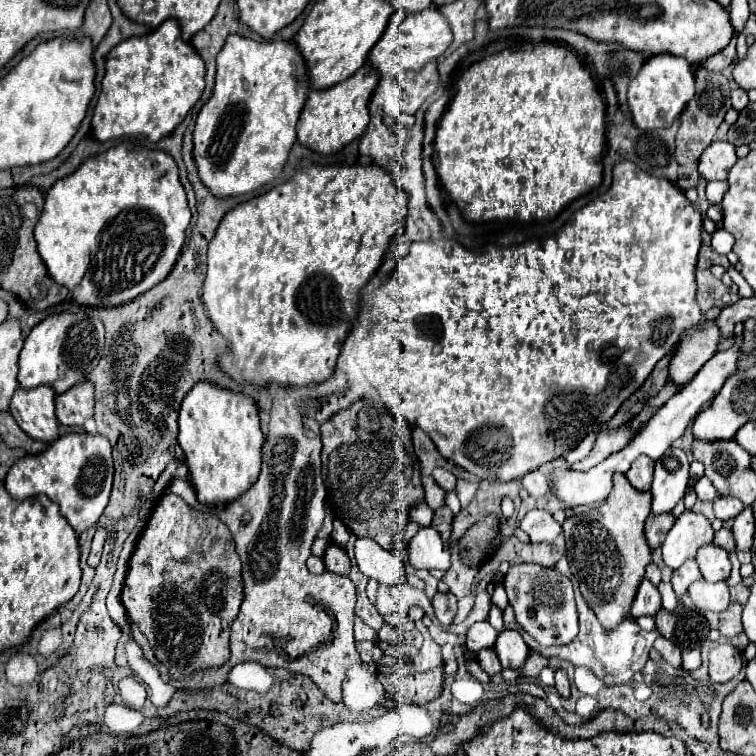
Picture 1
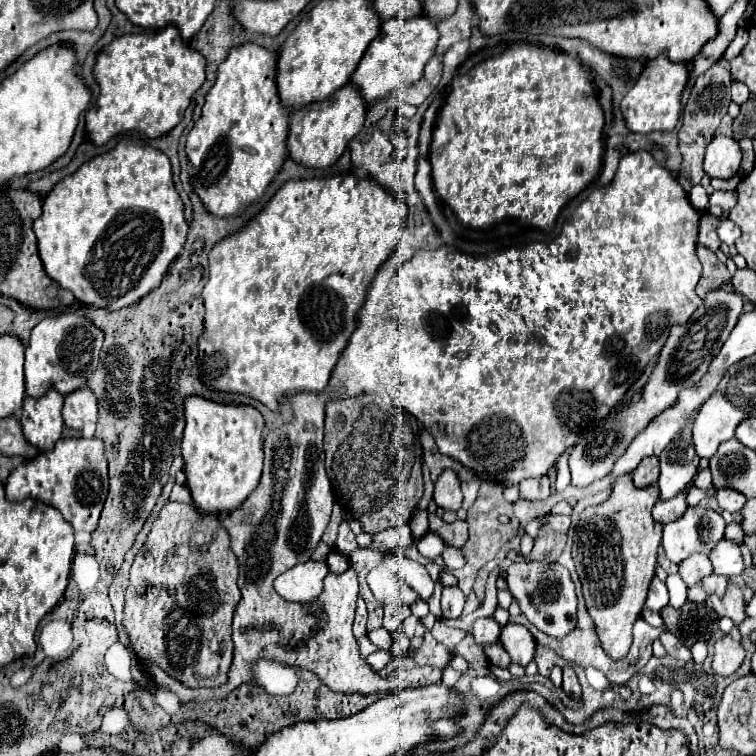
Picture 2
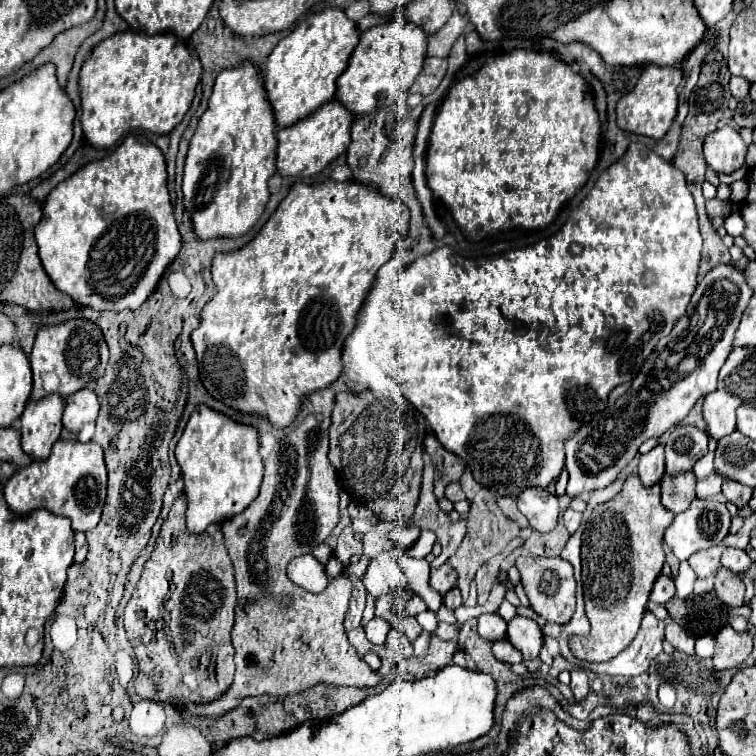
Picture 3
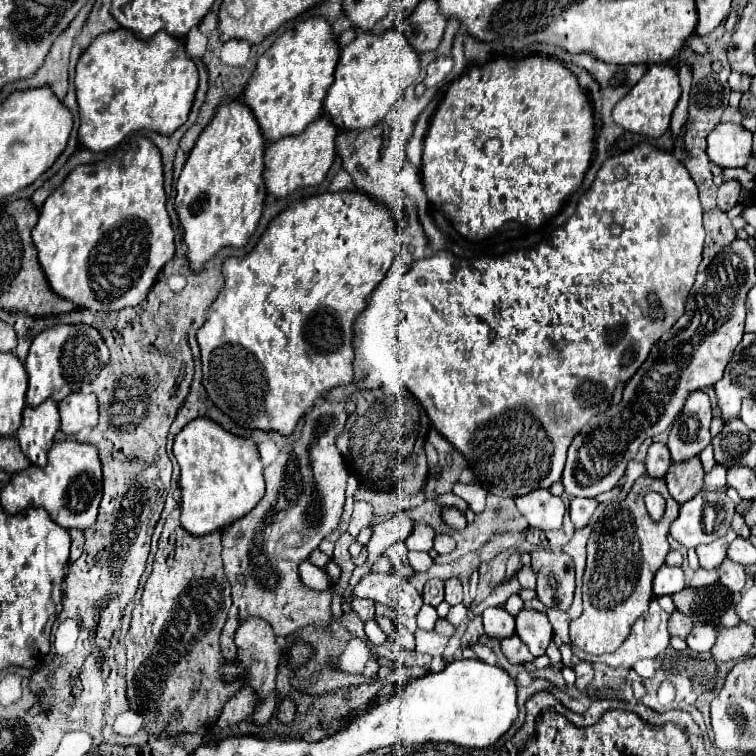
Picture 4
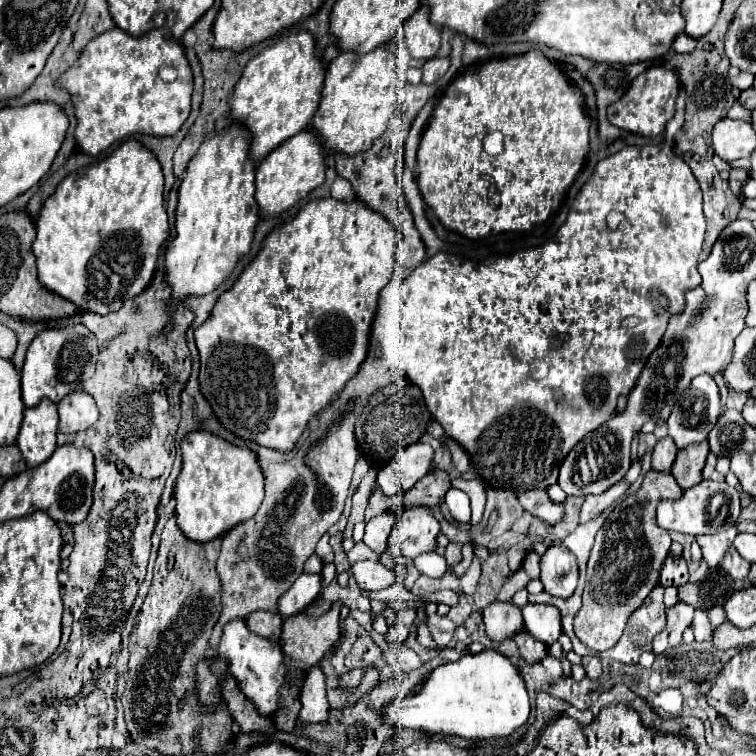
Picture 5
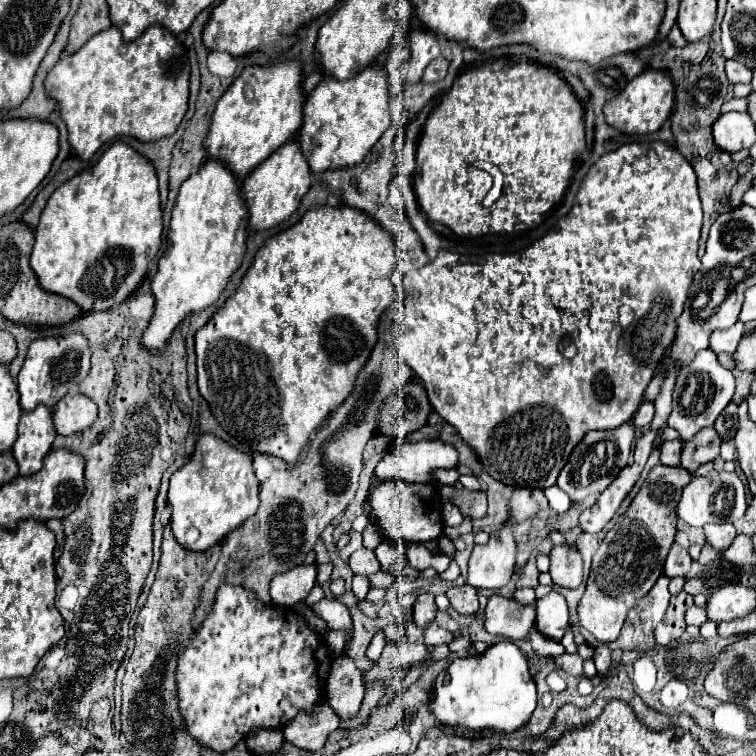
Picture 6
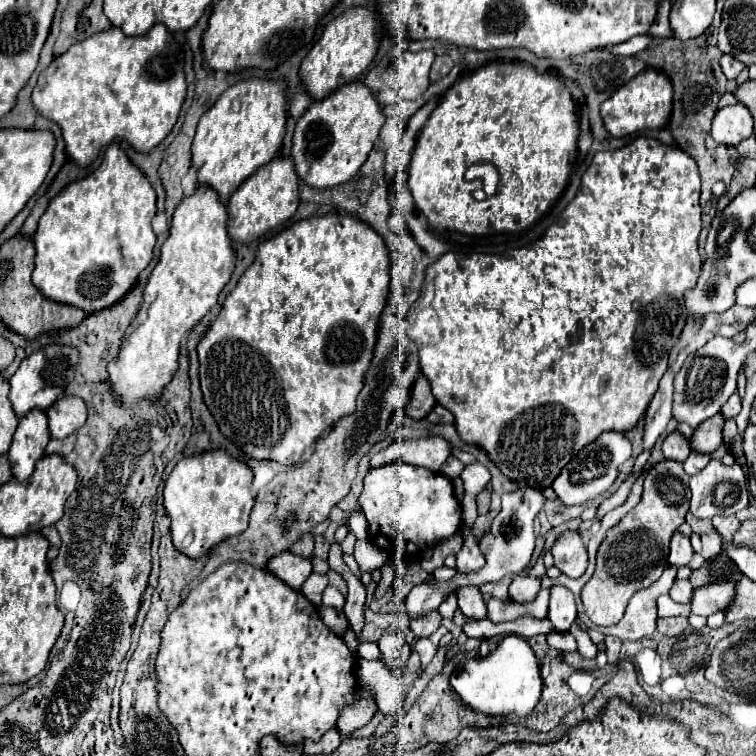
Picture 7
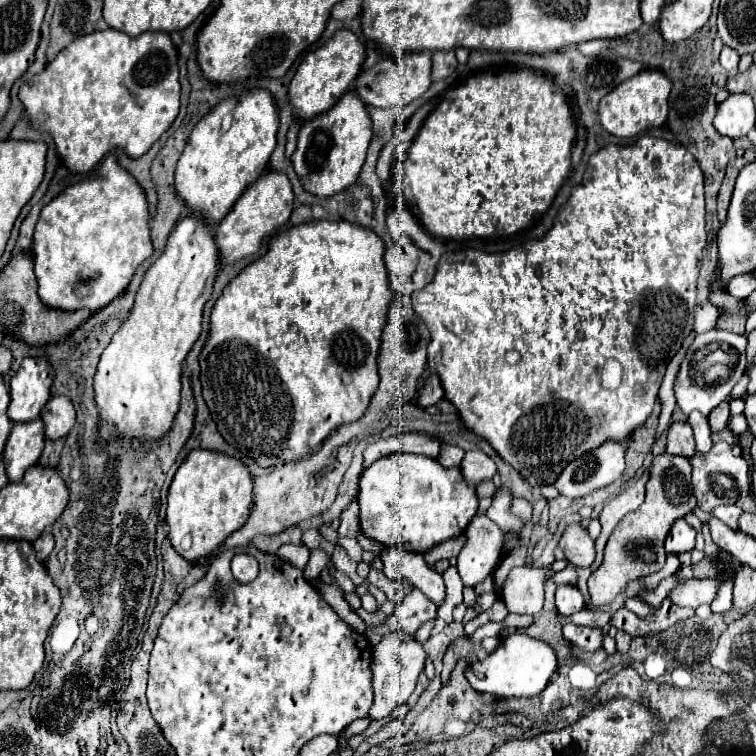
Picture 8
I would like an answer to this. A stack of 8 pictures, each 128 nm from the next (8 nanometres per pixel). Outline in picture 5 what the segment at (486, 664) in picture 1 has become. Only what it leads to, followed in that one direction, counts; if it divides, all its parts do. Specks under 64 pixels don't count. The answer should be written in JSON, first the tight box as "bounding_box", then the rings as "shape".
{"bounding_box":[514,630,546,664],"shape":[[[520,630],[520,634],[516,634],[514,638],[520,656],[526,660],[526,664],[536,664],[546,656],[546,646],[538,640],[534,640],[526,630]]]}

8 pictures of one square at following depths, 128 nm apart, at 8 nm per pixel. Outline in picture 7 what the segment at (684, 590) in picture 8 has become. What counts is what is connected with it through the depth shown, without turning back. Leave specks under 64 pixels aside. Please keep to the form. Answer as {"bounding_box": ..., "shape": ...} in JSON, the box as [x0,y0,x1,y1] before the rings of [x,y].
{"bounding_box":[692,582,736,616],"shape":[[[720,582],[696,588],[692,594],[692,612],[700,616],[710,616],[718,610],[728,610],[736,598],[736,584]]]}

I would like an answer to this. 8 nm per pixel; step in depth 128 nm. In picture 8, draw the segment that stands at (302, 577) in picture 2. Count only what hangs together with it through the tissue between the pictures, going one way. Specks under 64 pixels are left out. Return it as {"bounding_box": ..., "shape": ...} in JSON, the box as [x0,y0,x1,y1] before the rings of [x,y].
{"bounding_box":[276,544,310,570],"shape":[[[286,544],[286,546],[282,546],[278,552],[276,552],[276,556],[278,558],[284,558],[288,564],[292,564],[292,566],[296,566],[298,570],[306,570],[306,564],[308,564],[308,556],[310,556],[310,550],[304,546],[304,544],[300,544],[300,546],[294,546],[294,544]]]}

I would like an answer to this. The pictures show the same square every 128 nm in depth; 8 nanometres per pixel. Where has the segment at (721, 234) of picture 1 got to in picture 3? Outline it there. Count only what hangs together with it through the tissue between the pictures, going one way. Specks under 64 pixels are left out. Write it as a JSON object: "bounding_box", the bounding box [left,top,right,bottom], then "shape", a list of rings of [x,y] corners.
{"bounding_box":[724,210,744,236],"shape":[[[734,210],[726,220],[724,220],[724,228],[726,228],[726,234],[730,236],[740,236],[744,232],[744,220],[740,218],[740,212]]]}

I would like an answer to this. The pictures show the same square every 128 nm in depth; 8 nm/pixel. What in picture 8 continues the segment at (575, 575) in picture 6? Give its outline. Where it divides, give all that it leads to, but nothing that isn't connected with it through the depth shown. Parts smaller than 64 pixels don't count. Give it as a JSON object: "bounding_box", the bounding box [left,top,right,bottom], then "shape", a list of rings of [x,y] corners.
{"bounding_box":[558,524,594,568],"shape":[[[572,524],[564,530],[558,548],[564,552],[568,564],[576,568],[588,568],[594,562],[594,540],[580,524]]]}

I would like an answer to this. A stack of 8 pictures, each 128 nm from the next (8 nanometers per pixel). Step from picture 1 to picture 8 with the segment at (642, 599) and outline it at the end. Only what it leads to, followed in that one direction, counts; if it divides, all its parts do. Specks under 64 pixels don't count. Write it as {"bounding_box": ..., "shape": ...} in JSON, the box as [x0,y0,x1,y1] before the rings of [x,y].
{"bounding_box":[666,518,696,554],"shape":[[[680,518],[672,526],[666,538],[666,554],[682,554],[682,552],[694,550],[694,538],[696,538],[696,530]]]}

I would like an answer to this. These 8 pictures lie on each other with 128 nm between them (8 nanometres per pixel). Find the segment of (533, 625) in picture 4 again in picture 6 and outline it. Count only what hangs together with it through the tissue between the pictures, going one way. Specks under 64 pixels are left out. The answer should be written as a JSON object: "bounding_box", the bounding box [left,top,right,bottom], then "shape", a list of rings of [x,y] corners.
{"bounding_box":[536,594,568,640],"shape":[[[548,594],[536,600],[536,630],[546,638],[562,640],[568,630],[568,606],[560,594]]]}

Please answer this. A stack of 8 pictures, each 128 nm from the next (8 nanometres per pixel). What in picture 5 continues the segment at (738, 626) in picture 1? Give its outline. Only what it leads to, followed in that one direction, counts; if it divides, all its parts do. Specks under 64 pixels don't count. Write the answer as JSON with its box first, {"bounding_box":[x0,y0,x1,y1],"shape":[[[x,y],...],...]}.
{"bounding_box":[720,548,750,582],"shape":[[[730,548],[726,552],[726,556],[722,558],[720,566],[732,576],[732,580],[740,582],[748,576],[748,568],[750,568],[750,562],[746,562],[744,558],[740,558],[740,554],[736,552],[734,548]]]}

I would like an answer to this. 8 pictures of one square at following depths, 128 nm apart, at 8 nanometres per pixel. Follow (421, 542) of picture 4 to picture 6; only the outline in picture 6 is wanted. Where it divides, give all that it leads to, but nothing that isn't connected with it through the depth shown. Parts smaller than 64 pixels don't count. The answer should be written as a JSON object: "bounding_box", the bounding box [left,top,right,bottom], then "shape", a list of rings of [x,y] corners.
{"bounding_box":[376,538,408,572],"shape":[[[388,538],[376,548],[376,556],[378,556],[378,560],[380,560],[380,564],[382,564],[382,570],[384,572],[388,572],[388,568],[402,556],[402,552],[406,552],[408,550],[408,546],[404,546],[404,544],[398,544],[398,542],[388,542]]]}

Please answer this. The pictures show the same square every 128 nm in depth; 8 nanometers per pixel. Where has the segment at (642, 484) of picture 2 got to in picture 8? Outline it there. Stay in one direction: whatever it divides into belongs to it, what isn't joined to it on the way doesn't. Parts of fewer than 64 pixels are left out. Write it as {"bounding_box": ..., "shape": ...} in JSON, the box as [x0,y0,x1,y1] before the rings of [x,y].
{"bounding_box":[666,422,694,458],"shape":[[[688,422],[670,424],[666,452],[676,454],[676,456],[686,456],[686,458],[694,454],[694,436],[692,436],[692,428]]]}

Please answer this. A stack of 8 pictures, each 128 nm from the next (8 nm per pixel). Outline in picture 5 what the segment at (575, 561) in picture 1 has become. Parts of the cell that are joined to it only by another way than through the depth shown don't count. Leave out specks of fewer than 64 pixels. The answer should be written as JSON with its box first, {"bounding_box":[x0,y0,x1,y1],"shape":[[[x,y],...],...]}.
{"bounding_box":[574,470,682,652],"shape":[[[650,470],[638,492],[618,502],[598,530],[588,560],[582,608],[574,618],[576,636],[592,652],[604,652],[620,640],[632,612],[644,604],[644,598],[658,584],[658,574],[672,540],[666,530],[656,526],[656,504],[662,498],[676,500],[680,496],[682,490],[670,472]]]}

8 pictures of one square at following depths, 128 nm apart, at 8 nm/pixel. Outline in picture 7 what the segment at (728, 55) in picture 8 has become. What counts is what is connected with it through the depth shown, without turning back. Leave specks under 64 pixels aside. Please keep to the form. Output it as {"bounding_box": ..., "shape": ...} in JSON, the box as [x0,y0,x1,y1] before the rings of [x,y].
{"bounding_box":[720,54,746,80],"shape":[[[728,54],[722,56],[720,64],[722,64],[722,72],[726,74],[728,80],[736,80],[736,76],[738,76],[742,70],[746,70],[746,66],[744,66],[740,60],[736,60],[736,58],[728,56]]]}

